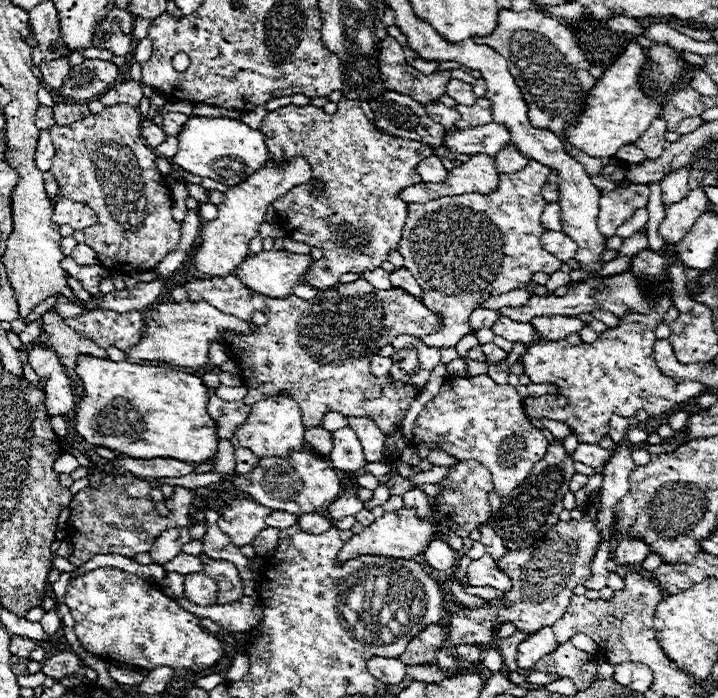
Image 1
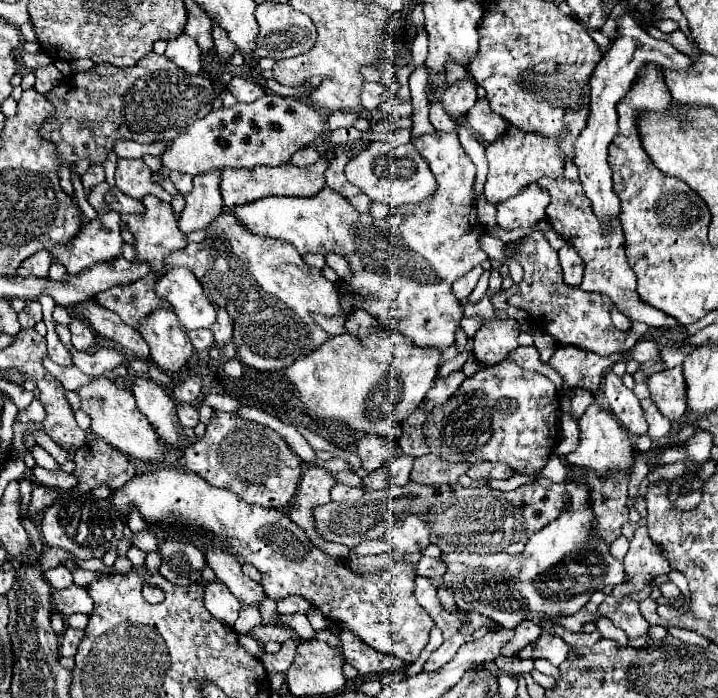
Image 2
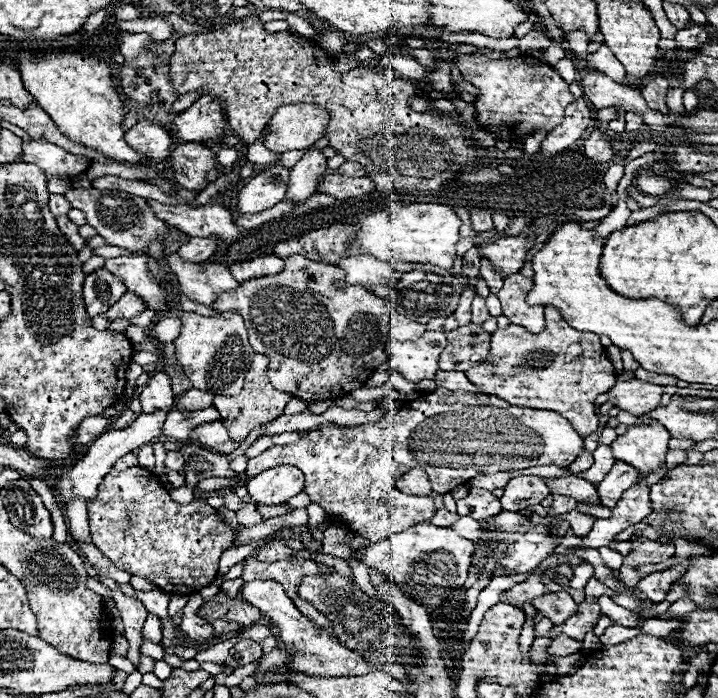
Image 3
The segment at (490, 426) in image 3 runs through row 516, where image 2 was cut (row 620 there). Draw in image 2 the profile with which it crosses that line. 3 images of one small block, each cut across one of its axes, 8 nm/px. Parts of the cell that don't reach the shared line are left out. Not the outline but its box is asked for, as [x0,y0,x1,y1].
[110,470,434,664]

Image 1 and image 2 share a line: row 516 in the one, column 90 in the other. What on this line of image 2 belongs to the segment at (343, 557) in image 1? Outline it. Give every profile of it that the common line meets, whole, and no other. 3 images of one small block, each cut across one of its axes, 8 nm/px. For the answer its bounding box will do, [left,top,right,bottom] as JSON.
[76,376,164,460]

